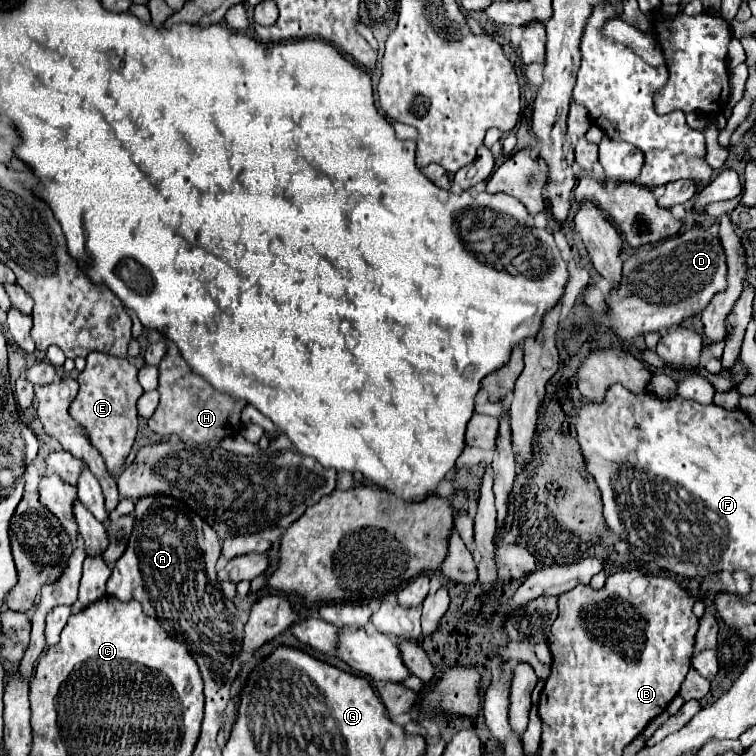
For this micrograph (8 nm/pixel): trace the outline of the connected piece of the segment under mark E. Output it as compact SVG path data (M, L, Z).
M90 353L86 369L78 375L80 391L70 405L70 415L88 431L92 445L102 455L110 475L116 475L132 449L138 429L136 401L144 393L138 383L138 369L128 359L116 359L106 353Z

